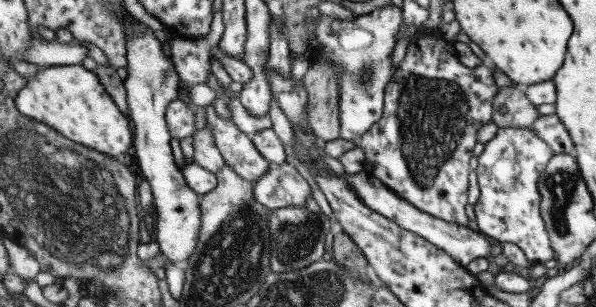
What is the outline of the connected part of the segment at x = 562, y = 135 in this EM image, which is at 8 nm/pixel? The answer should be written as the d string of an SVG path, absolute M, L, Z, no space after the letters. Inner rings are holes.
M557 113L538 117L532 129L555 150L555 154L574 152L575 144Z

